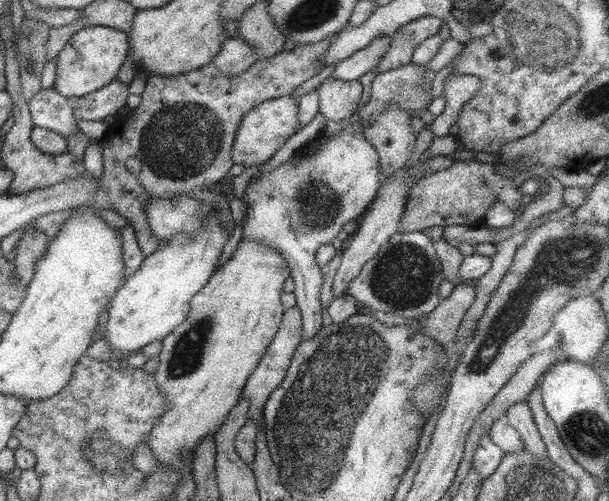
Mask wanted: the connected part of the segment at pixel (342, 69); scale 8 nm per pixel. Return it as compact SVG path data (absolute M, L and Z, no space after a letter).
M378 35L368 46L352 53L350 57L342 59L334 65L330 78L339 81L358 80L362 75L370 72L382 59L390 44L391 35Z

